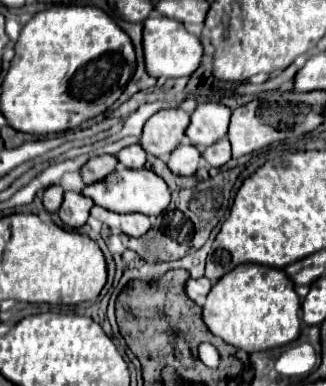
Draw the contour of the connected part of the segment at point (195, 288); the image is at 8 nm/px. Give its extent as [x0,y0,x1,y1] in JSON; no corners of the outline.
[186,277,212,305]

